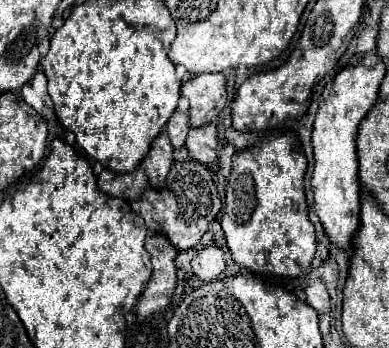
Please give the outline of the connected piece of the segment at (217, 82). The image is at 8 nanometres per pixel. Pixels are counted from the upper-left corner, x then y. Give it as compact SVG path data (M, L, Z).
M222 73L194 75L182 85L182 95L190 101L190 127L214 123L226 107L226 77Z

